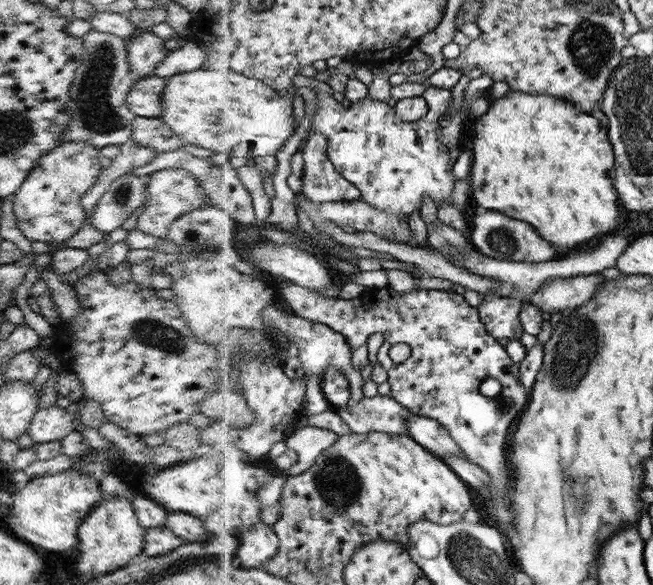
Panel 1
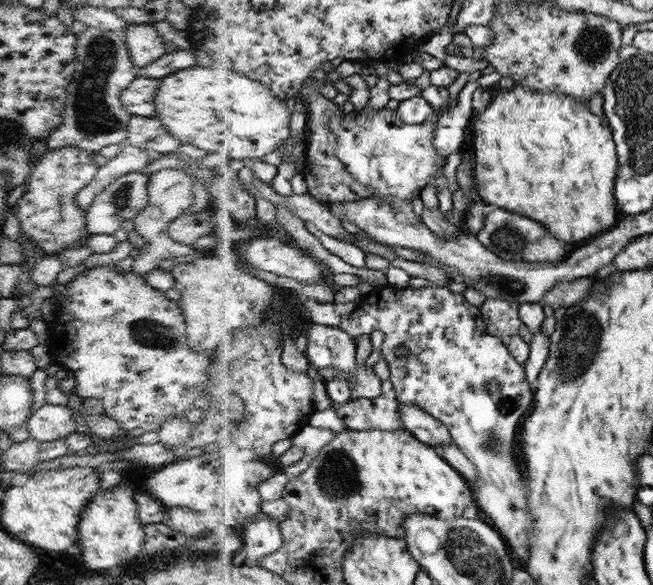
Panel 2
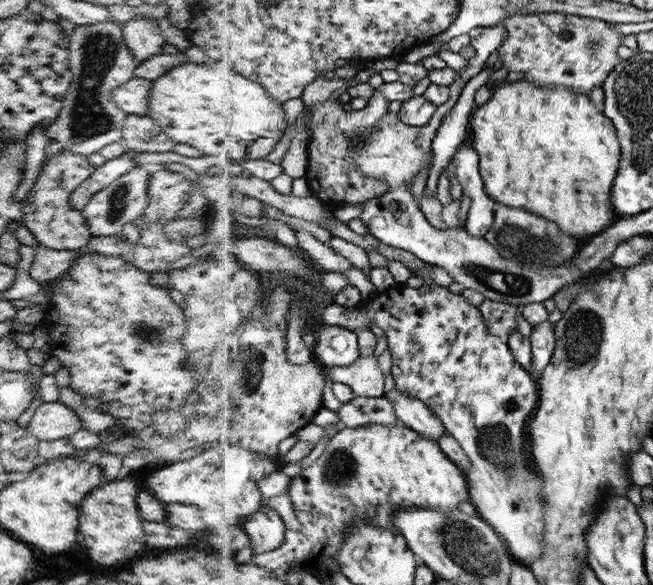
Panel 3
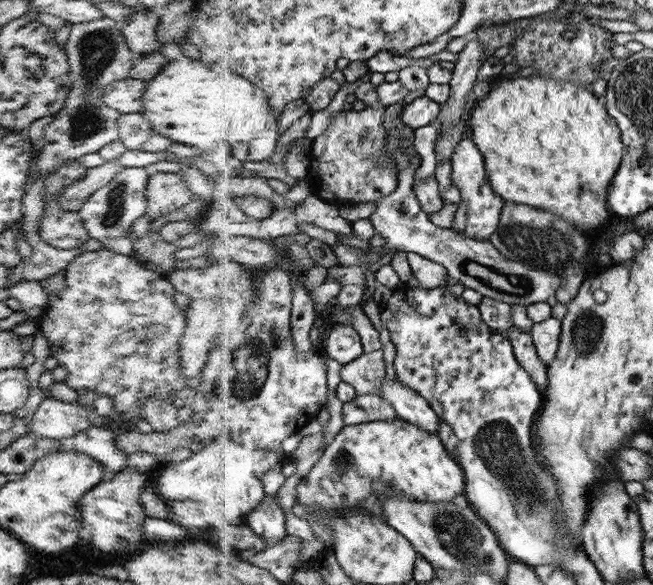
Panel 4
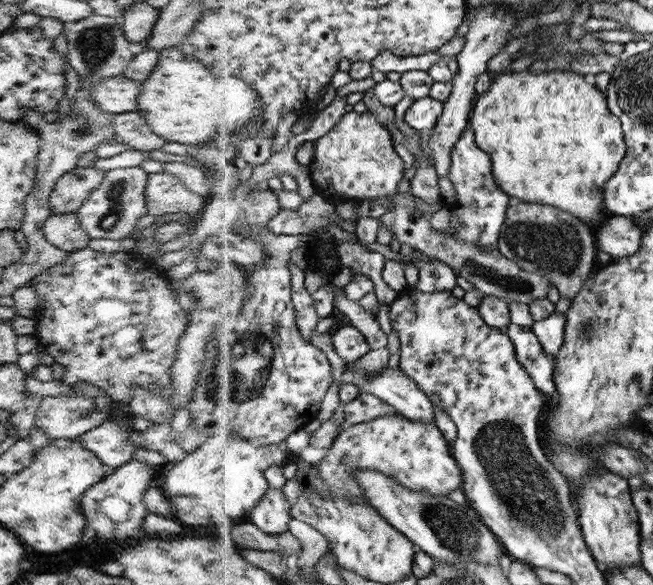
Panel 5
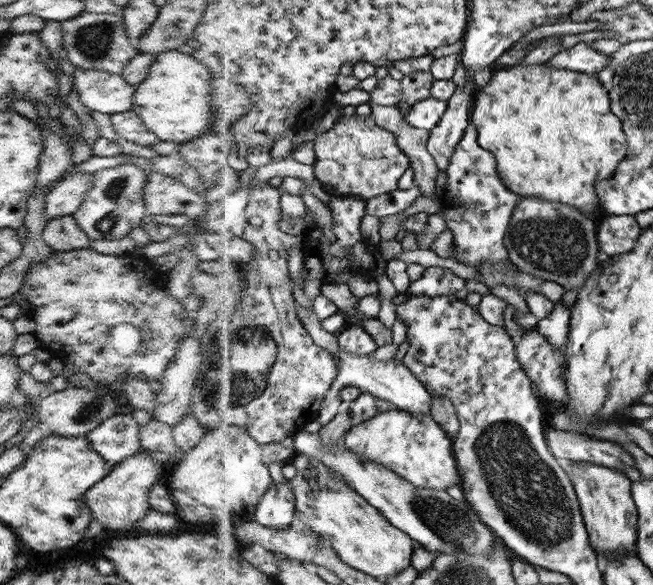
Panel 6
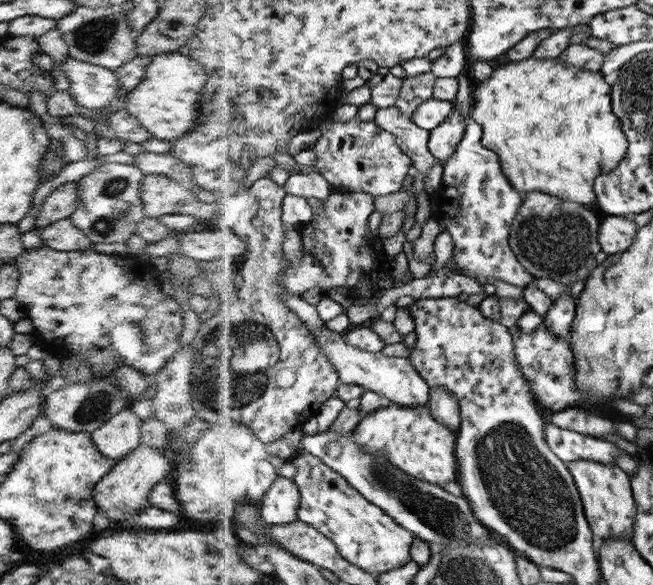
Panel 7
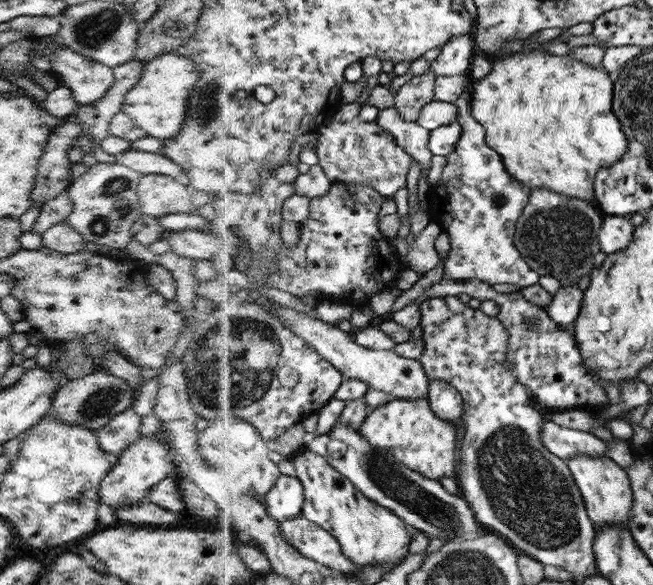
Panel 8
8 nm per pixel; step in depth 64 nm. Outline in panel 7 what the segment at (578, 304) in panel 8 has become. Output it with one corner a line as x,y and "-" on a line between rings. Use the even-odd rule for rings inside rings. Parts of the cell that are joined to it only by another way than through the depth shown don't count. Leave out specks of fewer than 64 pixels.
569,292
562,293
553,302
552,307
544,316
544,327
549,328
552,335
571,340
571,326
576,318
576,298
572,298

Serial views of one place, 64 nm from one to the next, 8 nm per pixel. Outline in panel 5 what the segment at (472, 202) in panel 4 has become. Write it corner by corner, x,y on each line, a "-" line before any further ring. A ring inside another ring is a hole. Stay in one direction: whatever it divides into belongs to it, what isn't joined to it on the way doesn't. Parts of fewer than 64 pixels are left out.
470,124
453,150
453,167
449,181
454,184
458,194
457,201
451,205
453,226
459,228
456,234
475,247
500,253
499,237
513,199
496,183
491,155
475,142
475,131

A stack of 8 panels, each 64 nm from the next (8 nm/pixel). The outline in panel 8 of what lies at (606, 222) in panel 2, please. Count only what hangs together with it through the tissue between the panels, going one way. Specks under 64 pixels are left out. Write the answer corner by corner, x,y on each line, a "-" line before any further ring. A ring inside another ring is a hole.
542,47
541,51
540,48
536,48
528,52
511,53
511,55
494,62
492,66
490,73
486,77
472,81
470,85
471,113
474,115
476,122
483,123
483,126
486,128
487,145
492,147
492,150
499,151
503,157
506,169
516,179
519,179
519,182
522,182
523,186
526,186
528,190
547,188
564,196
591,201
594,198
594,190
592,188
594,188
596,172
600,168
610,168
616,161
619,161
623,154
627,152
628,145
630,144
627,135
622,130
620,121
614,113
615,82
613,82
610,73
603,68
588,66
575,58
570,58
569,55
550,55
550,53
546,53
545,47

